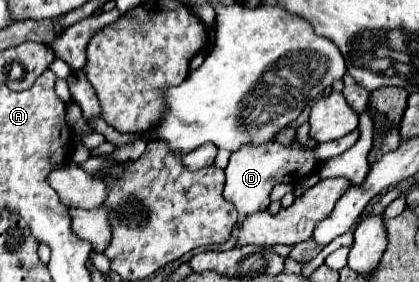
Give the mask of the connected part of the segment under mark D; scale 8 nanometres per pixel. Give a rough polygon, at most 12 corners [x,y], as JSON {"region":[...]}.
{"region":[[360,137],[306,149],[278,141],[232,153],[224,197],[240,217],[266,211],[278,183],[350,149]]}

